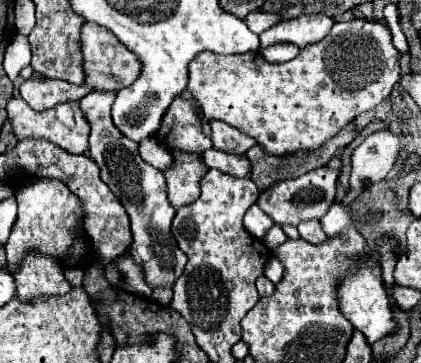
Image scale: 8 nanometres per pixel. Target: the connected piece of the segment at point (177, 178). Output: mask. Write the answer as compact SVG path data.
M171 150L173 166L163 172L167 180L169 202L175 208L187 206L199 198L199 182L209 170L201 162L201 154L189 154L185 150Z

